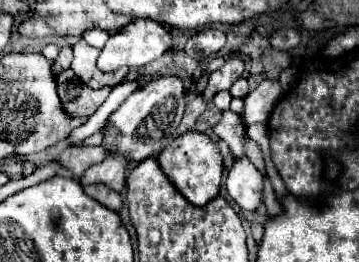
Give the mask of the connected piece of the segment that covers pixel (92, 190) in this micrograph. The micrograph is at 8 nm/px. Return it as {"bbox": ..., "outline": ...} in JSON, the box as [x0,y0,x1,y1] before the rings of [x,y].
{"bbox":[85,183,121,211],"outline":[[[103,183],[87,185],[87,187],[85,187],[85,193],[87,193],[89,197],[93,197],[95,201],[99,201],[101,205],[113,209],[113,211],[119,211],[119,209],[121,209],[121,197],[119,197],[119,193],[113,191],[113,189],[109,189],[109,187],[103,185]]]}

